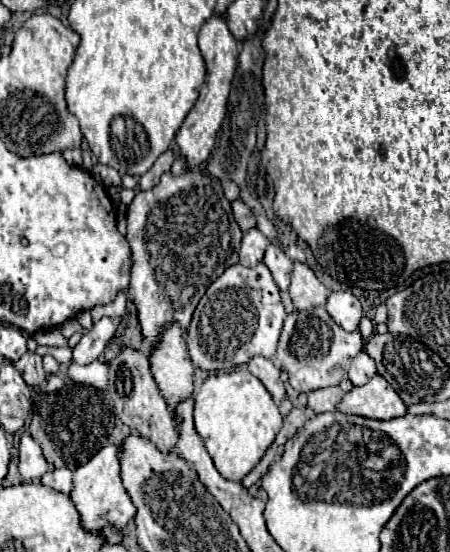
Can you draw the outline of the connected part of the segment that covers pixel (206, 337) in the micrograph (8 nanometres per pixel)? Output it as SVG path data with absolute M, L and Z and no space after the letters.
M236 263L206 289L206 295L194 311L186 333L190 359L204 371L228 371L246 365L256 355L272 359L276 355L284 317L286 311L280 289L272 279L270 269L264 263L258 263L254 269Z

